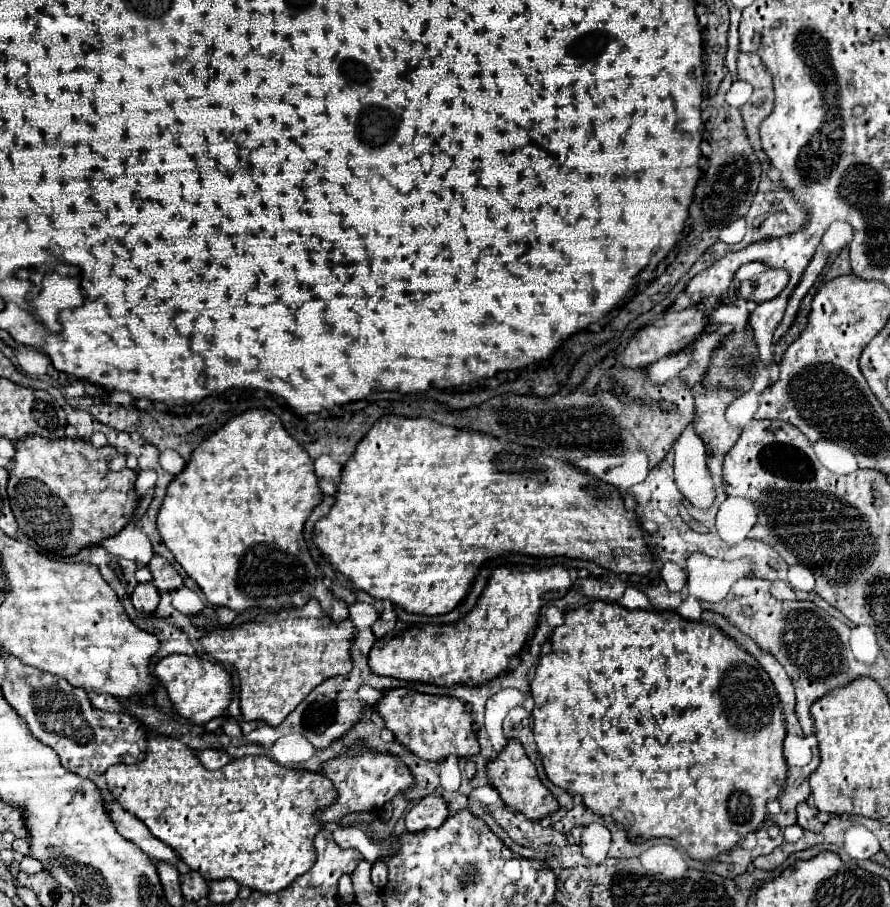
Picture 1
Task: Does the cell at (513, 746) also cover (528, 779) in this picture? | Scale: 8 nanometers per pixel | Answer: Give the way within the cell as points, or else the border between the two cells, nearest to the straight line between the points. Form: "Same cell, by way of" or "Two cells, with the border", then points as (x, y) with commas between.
Same cell, by way of (507, 761), (528, 780)

